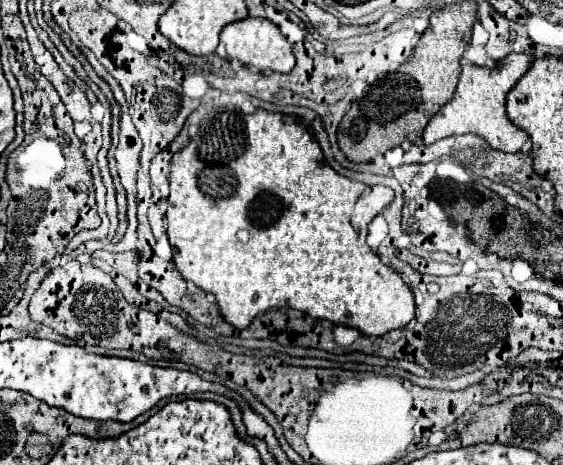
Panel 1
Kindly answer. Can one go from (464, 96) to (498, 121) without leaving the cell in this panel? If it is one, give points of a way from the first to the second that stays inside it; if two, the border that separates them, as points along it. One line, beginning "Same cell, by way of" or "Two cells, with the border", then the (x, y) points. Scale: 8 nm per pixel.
Same cell, by way of (481, 113)

